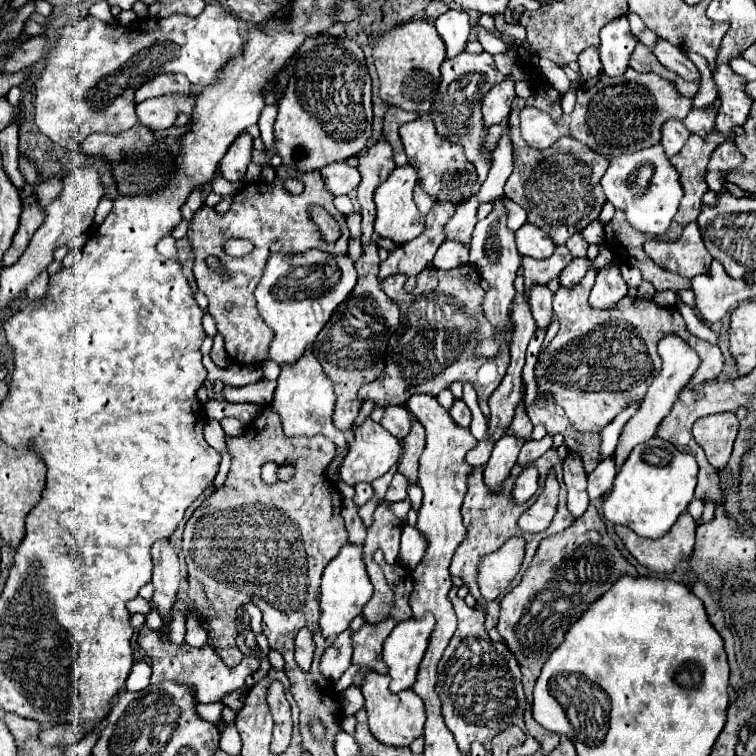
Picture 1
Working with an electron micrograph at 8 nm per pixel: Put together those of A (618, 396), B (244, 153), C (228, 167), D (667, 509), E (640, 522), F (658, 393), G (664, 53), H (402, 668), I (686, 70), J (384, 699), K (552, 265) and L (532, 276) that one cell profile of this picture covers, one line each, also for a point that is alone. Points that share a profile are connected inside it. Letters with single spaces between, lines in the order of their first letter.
A
B C
D E
F
G I
H
J
K L

